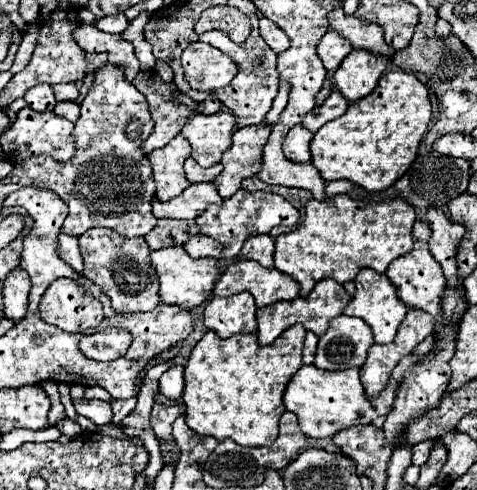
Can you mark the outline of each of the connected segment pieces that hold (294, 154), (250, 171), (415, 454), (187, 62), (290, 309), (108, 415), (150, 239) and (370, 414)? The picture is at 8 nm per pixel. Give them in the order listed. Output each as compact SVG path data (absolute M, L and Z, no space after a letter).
M294 125L286 139L284 139L284 155L290 159L290 161L296 161L296 163L302 163L302 161L310 161L310 141L312 141L312 133L304 127L304 125Z
M260 123L254 127L242 127L234 131L232 145L222 153L222 173L214 179L214 185L222 199L232 197L240 189L240 181L258 173L262 147L266 145L270 127Z
M430 439L430 441L420 441L418 445L414 445L414 447L412 447L412 463L420 467L420 463L428 461L430 451L432 451L432 447L434 447L436 441L438 441L438 439Z
M190 43L182 53L184 77L196 91L216 91L230 83L236 65L220 49L206 43Z
M322 279L314 285L308 297L296 297L292 301L278 301L274 305L266 305L258 309L258 343L260 345L270 345L282 331L288 327L302 323L306 331L316 333L318 337L326 333L330 321L338 315L344 313L344 307L350 303L350 295L344 291L340 283L334 283L334 279Z
M84 399L84 401L74 401L74 407L78 411L78 415L84 415L92 421L112 421L112 405L100 399Z
M158 219L156 227L146 235L146 243L150 245L150 249L162 249L166 245L182 245L194 233L200 233L194 221Z
M302 365L284 391L284 405L286 411L292 411L298 417L300 429L306 437L332 437L338 429L358 423L372 423L376 417L388 415L394 407L396 393L398 383L390 379L386 389L376 399L368 399L358 379L358 369L326 373L314 365Z

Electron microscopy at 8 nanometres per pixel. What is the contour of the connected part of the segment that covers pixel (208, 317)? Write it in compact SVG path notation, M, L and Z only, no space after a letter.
M250 293L230 297L214 295L204 309L204 325L220 337L256 331L256 303Z

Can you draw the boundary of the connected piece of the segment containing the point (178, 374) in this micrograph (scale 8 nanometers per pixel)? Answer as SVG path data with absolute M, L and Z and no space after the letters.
M176 365L172 369L168 369L162 377L160 377L160 393L172 401L180 401L182 393L184 393L184 377L182 377L182 367Z

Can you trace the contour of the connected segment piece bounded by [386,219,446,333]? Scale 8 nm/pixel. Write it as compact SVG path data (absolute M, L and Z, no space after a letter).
M416 221L414 223L414 249L398 259L394 259L386 271L386 277L396 285L398 289L398 297L412 309L420 309L428 315L434 317L434 333L440 333L444 329L444 315L440 313L440 303L442 303L442 295L446 289L446 277L442 273L442 267L436 263L436 259L432 257L430 249L428 249L428 241L430 241L430 227L426 225L426 221Z

